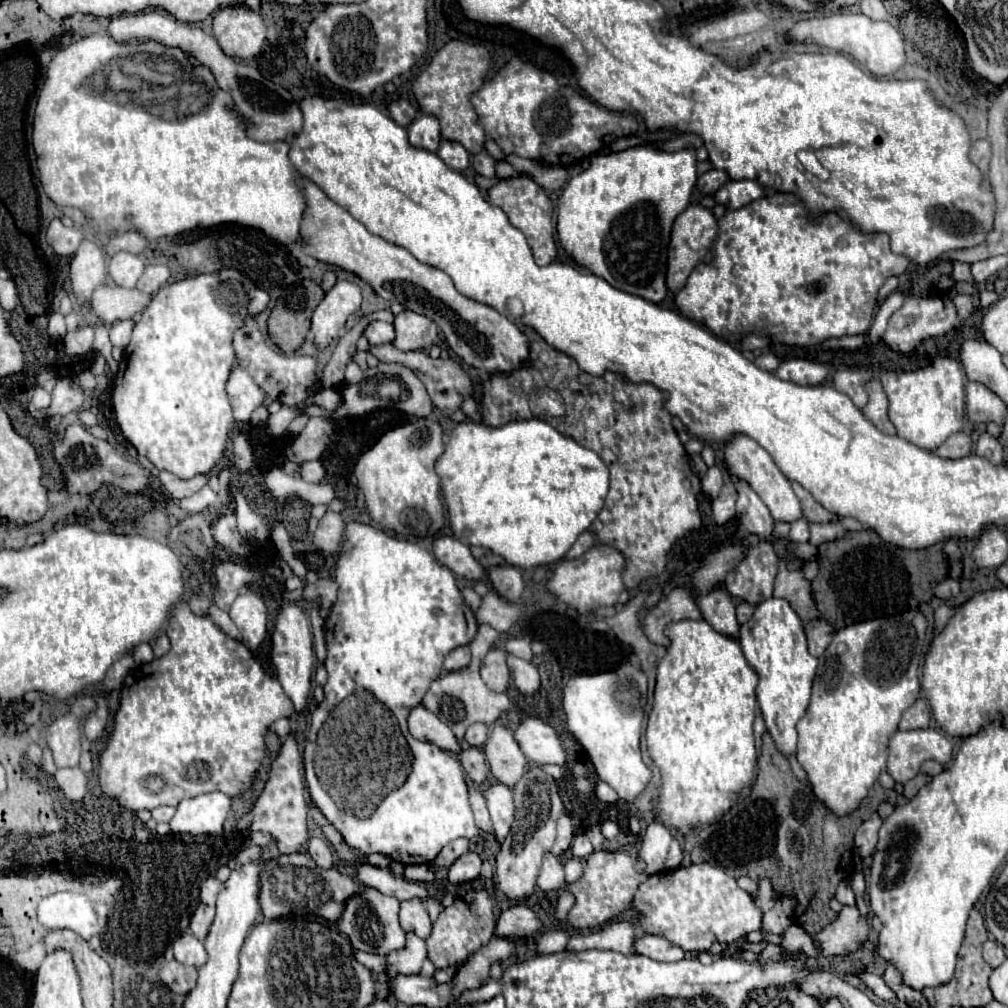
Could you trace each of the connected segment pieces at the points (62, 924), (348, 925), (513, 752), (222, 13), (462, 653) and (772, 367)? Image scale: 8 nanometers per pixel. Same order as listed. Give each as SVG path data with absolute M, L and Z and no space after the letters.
M54 893L40 901L38 921L46 929L70 929L90 939L98 929L98 917L86 895Z
M366 887L362 895L356 895L346 903L344 913L340 917L340 929L344 935L348 935L356 951L388 955L390 951L402 949L406 945L406 933L402 931L398 923L398 911L400 911L398 899L382 895L380 891Z
M504 725L492 727L488 741L484 745L484 753L490 763L492 775L500 783L514 787L518 783L518 779L522 777L524 765L528 763L528 759L524 757L516 739L512 737L512 733Z
M232 5L216 11L214 37L226 55L252 59L266 41L266 25L260 13L242 5Z
M462 645L458 649L454 649L446 659L444 659L444 669L446 671L454 671L454 669L462 669L470 665L470 647Z
M764 353L764 355L756 357L756 361L754 361L754 363L756 363L758 367L766 369L766 371L776 371L776 369L778 369L778 365L780 365L778 357L776 357L776 355L772 355L772 353Z

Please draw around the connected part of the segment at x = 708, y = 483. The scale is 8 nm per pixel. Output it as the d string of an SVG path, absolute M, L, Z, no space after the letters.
M714 465L714 467L710 467L708 473L704 475L704 479L702 479L702 489L704 489L704 493L708 493L708 495L714 499L714 497L718 495L720 487L722 487L722 471Z

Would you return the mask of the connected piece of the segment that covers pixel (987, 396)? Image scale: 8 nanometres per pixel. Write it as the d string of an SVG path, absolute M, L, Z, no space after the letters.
M966 383L966 413L974 423L998 423L1006 421L1006 403L994 395L982 383Z

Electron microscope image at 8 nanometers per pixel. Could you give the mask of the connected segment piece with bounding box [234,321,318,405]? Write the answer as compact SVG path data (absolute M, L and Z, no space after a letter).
M254 321L246 323L242 329L238 329L234 333L234 349L240 359L240 365L246 367L246 371L254 377L258 387L264 389L270 399L282 401L284 405L298 405L310 395L310 389L314 387L316 377L318 377L316 375L316 369L318 369L316 357L294 355L294 353L288 355L288 353L274 351Z

